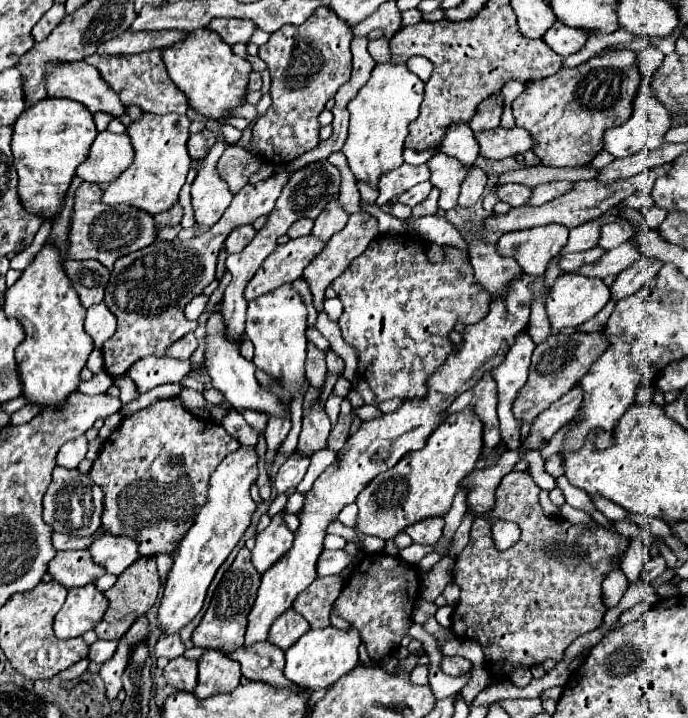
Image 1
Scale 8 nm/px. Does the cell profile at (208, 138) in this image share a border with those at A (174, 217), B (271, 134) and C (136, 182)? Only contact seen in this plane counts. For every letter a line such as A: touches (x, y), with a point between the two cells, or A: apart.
A: apart
B: apart
C: touches (187, 149)

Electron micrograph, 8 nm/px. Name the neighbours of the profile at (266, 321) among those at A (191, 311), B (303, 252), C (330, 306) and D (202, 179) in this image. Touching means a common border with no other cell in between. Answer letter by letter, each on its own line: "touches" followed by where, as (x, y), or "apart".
A: apart
B: touches (269, 291)
C: apart
D: apart

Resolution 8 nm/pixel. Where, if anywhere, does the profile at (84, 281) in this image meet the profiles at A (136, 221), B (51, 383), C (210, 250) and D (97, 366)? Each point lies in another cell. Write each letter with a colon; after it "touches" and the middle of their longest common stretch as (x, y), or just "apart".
A: touches (93, 259)
B: touches (73, 286)
C: touches (106, 285)
D: apart

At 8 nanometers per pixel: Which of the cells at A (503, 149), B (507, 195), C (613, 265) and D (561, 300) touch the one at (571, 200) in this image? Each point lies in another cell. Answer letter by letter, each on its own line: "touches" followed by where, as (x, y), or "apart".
A: apart
B: touches (521, 206)
C: apart
D: apart

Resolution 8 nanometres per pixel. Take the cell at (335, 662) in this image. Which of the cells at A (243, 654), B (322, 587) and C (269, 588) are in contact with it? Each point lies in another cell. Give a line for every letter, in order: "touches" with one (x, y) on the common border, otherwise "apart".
A: touches (284, 673)
B: touches (321, 628)
C: apart

